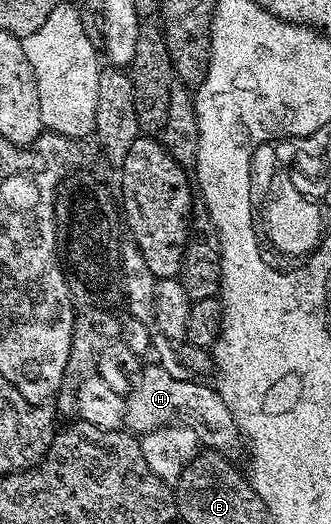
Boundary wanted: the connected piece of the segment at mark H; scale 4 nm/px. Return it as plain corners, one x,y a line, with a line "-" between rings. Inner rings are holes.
144,367
140,371
134,388
127,393
126,427
132,433
142,434
164,428
166,424
184,424
199,435
208,449
224,454
241,444
241,433
229,406
225,406
214,387
206,388
203,382
194,379
182,380
174,371
163,368

